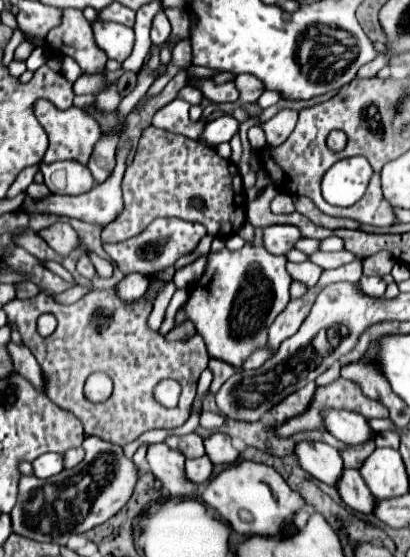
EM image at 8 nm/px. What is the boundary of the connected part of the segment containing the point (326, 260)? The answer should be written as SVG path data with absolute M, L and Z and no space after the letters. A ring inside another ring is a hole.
M346 249L338 251L338 253L324 253L324 251L317 251L310 255L310 261L320 265L322 269L334 269L334 267L340 267L344 263L350 263L354 259L360 259L352 253L346 253Z

